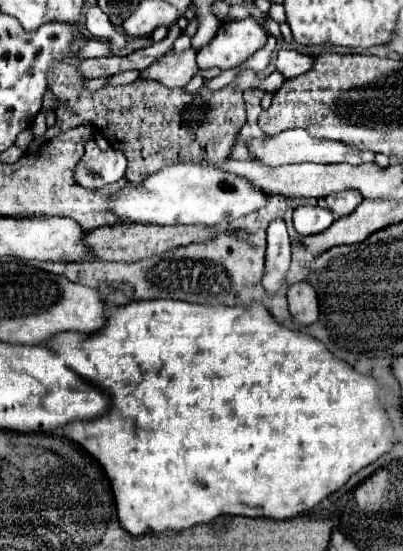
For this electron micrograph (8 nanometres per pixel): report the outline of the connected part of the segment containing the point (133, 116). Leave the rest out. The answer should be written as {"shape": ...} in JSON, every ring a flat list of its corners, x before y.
{"shape":[[59,63,49,71,49,89,61,97,61,105,57,109,57,123,53,129,57,133,67,131,71,127,77,127,81,123,91,123,105,139,109,139,109,145,123,151,127,157,127,181,139,183,145,175,159,171,167,165,173,165,175,161,183,157,193,159,211,159,211,161,225,161,235,143,241,127,245,125,245,103,243,93,248,88,260,88,274,93,285,81,283,75,278,71,273,72,264,80,259,80,256,73,251,70,241,72,233,81,235,87,225,87,219,91,209,91,207,87,201,87,197,93,187,93,185,89,169,89,163,83,157,83,153,79,137,79,129,85,105,85,97,91,85,89,85,77,77,71,75,65]]}

